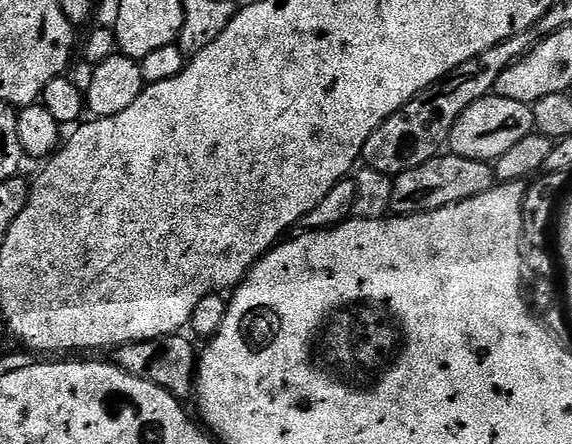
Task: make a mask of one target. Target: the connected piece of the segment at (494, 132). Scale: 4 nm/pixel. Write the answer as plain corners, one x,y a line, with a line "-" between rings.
497,95
482,96
457,122
451,131
449,148
452,153
466,160
485,160
494,162
521,142
521,138
535,131
535,109
525,102
513,102
513,98
501,98

